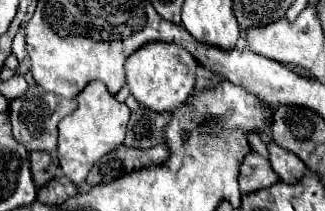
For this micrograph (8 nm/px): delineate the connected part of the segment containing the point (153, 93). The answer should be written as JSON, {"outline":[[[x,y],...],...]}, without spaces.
{"outline":[[[146,44],[126,60],[126,82],[132,96],[148,110],[174,112],[194,92],[198,62],[178,44]]]}

